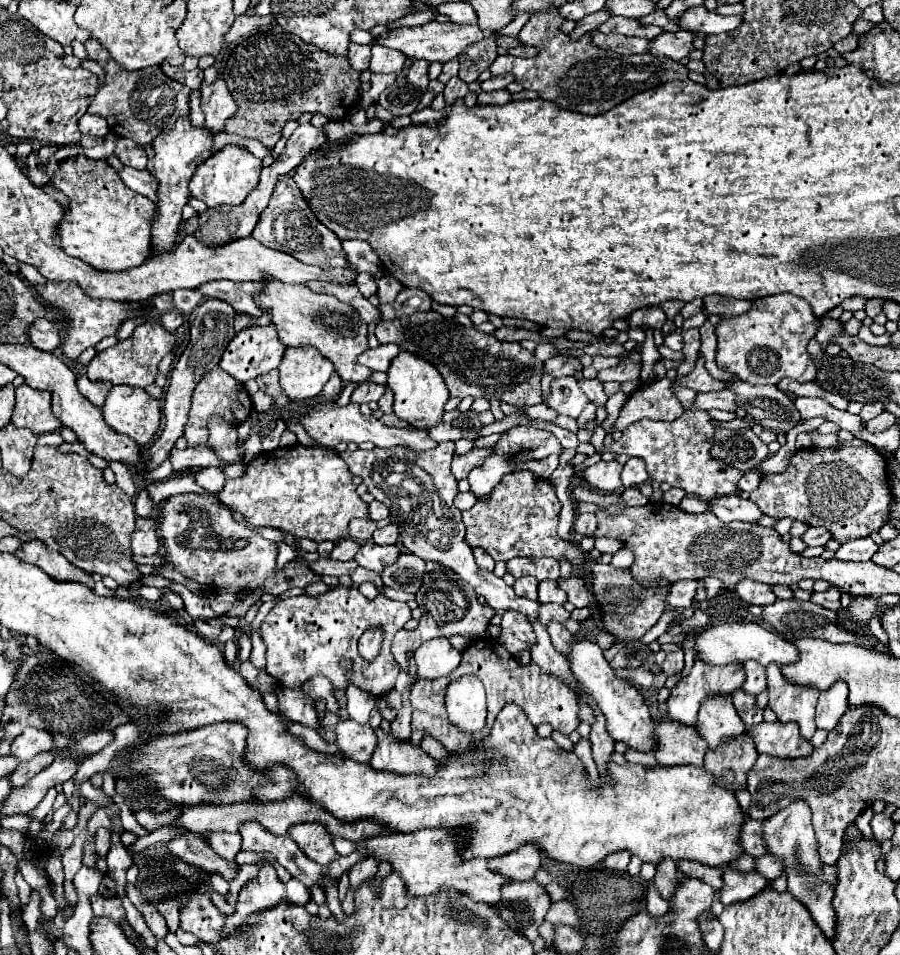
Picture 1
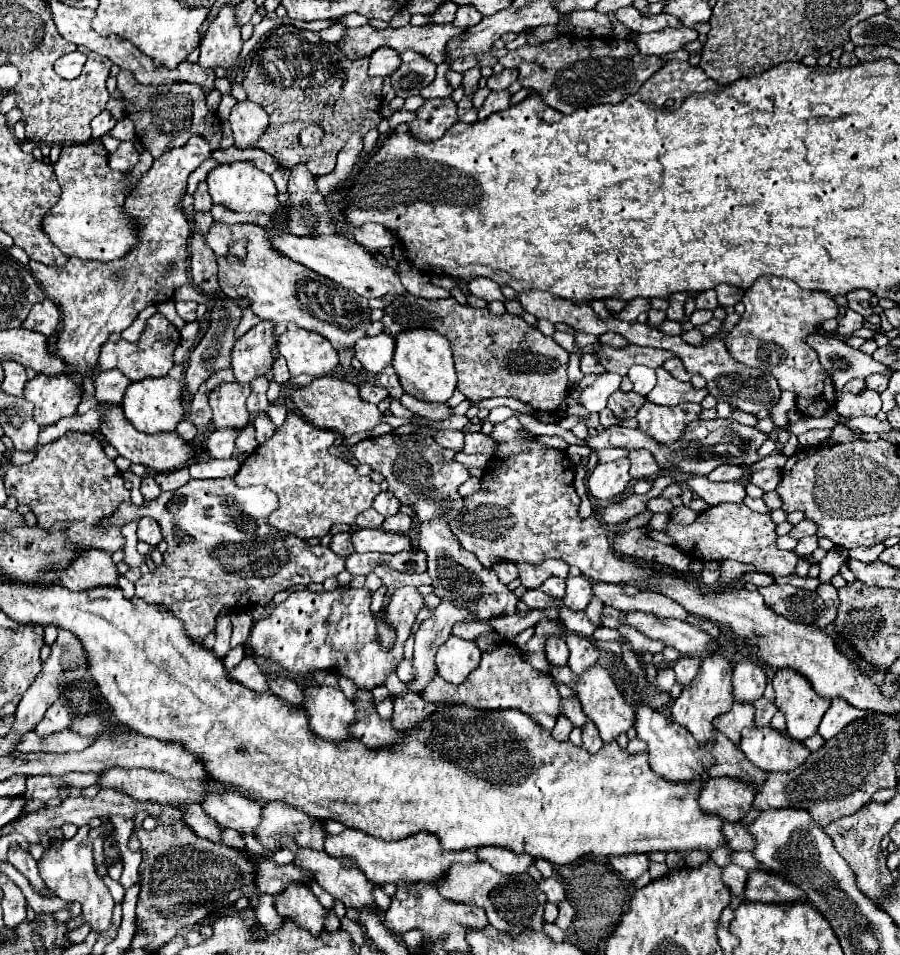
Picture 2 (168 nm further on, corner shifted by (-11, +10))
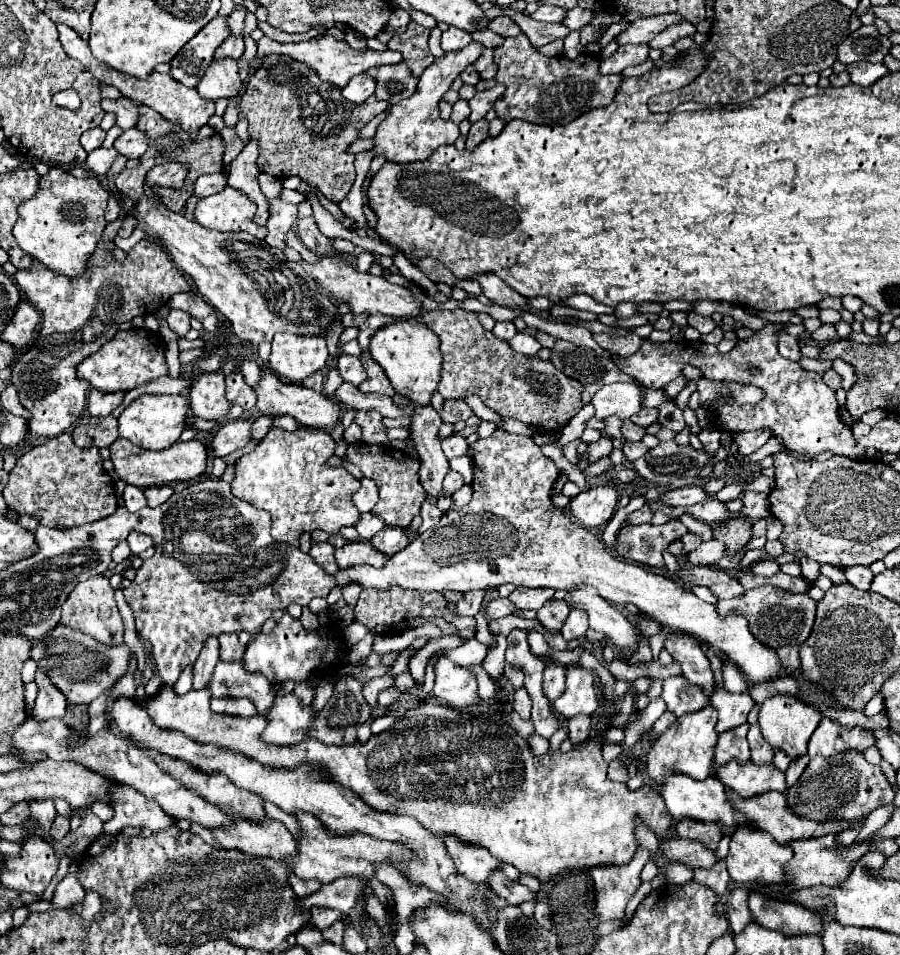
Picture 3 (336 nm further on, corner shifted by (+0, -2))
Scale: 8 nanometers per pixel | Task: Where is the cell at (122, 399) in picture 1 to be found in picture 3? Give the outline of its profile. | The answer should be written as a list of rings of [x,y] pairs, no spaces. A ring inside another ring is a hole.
[[[141,395],[119,415],[119,437],[143,449],[163,451],[179,441],[189,415],[189,401],[183,395]]]

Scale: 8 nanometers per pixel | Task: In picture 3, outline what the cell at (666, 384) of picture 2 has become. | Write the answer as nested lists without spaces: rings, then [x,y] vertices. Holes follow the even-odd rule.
[[[643,407],[639,413],[635,413],[635,415],[631,417],[631,421],[635,421],[637,425],[643,425],[643,427],[649,427],[649,425],[653,425],[653,423],[657,421],[657,409],[647,409],[647,407]]]

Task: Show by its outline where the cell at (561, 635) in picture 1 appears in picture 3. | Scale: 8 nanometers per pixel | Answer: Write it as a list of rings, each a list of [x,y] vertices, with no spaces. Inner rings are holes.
[[[577,665],[567,667],[567,687],[563,695],[553,703],[553,709],[565,719],[579,713],[593,715],[599,709],[593,673]]]

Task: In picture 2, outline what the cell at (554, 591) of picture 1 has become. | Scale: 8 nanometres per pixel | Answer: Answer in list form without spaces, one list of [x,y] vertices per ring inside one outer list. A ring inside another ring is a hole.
[[[566,577],[566,595],[562,599],[562,603],[568,609],[586,609],[586,605],[592,599],[592,589],[590,589],[590,581],[586,577]]]

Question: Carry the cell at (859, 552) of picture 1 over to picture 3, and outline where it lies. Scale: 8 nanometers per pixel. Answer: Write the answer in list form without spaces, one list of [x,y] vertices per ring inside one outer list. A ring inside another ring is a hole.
[[[849,567],[845,571],[845,577],[857,589],[869,589],[873,581],[873,573],[869,567]]]

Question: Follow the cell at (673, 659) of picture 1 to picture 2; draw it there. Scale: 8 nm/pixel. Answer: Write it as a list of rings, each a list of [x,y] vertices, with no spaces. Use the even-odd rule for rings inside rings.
[[[680,657],[680,659],[672,665],[672,669],[674,669],[674,673],[676,673],[676,681],[682,683],[682,685],[690,683],[690,681],[694,679],[696,671],[698,671],[698,665],[700,665],[700,659],[696,659],[696,657]]]

